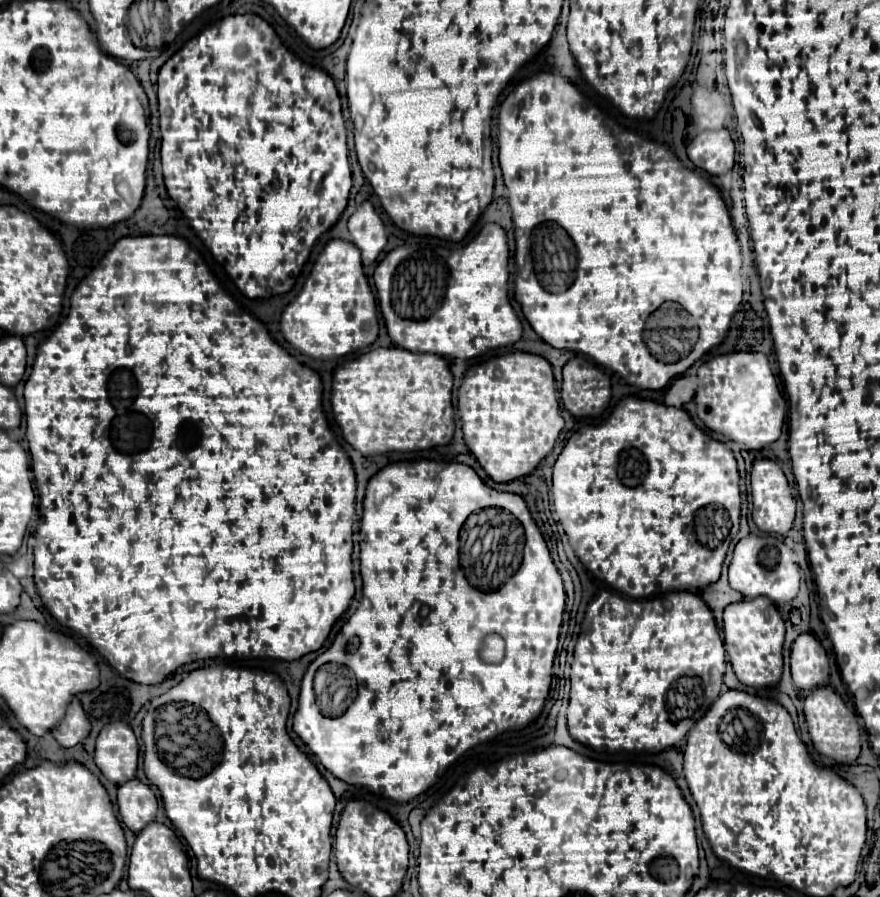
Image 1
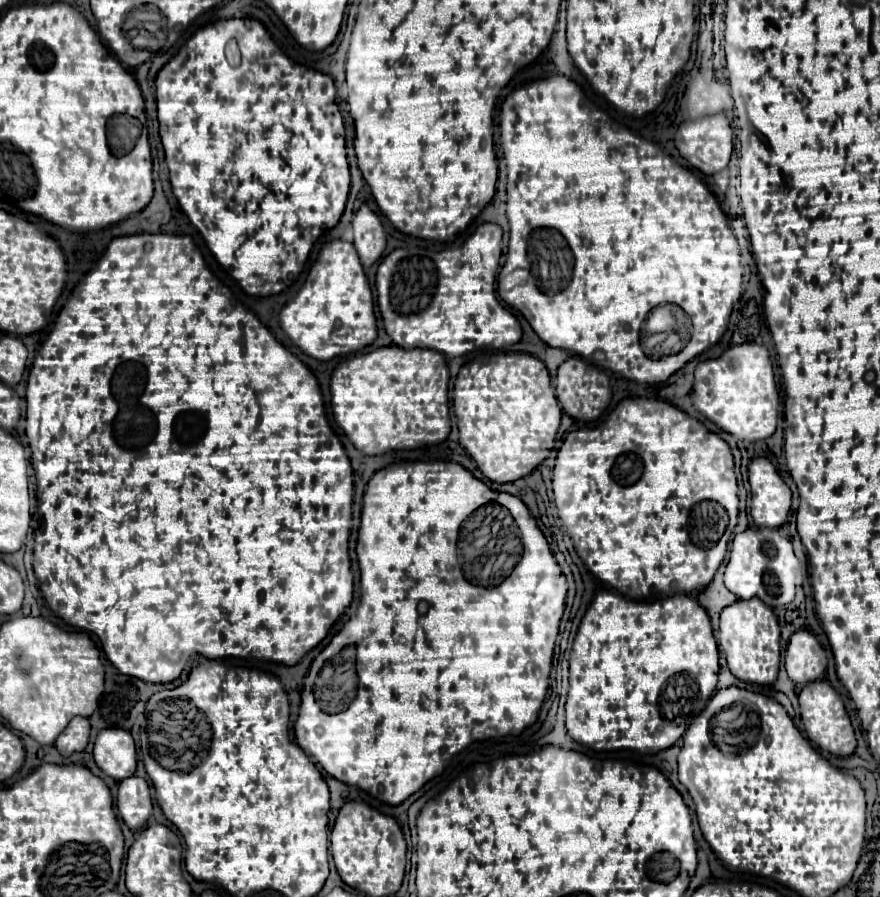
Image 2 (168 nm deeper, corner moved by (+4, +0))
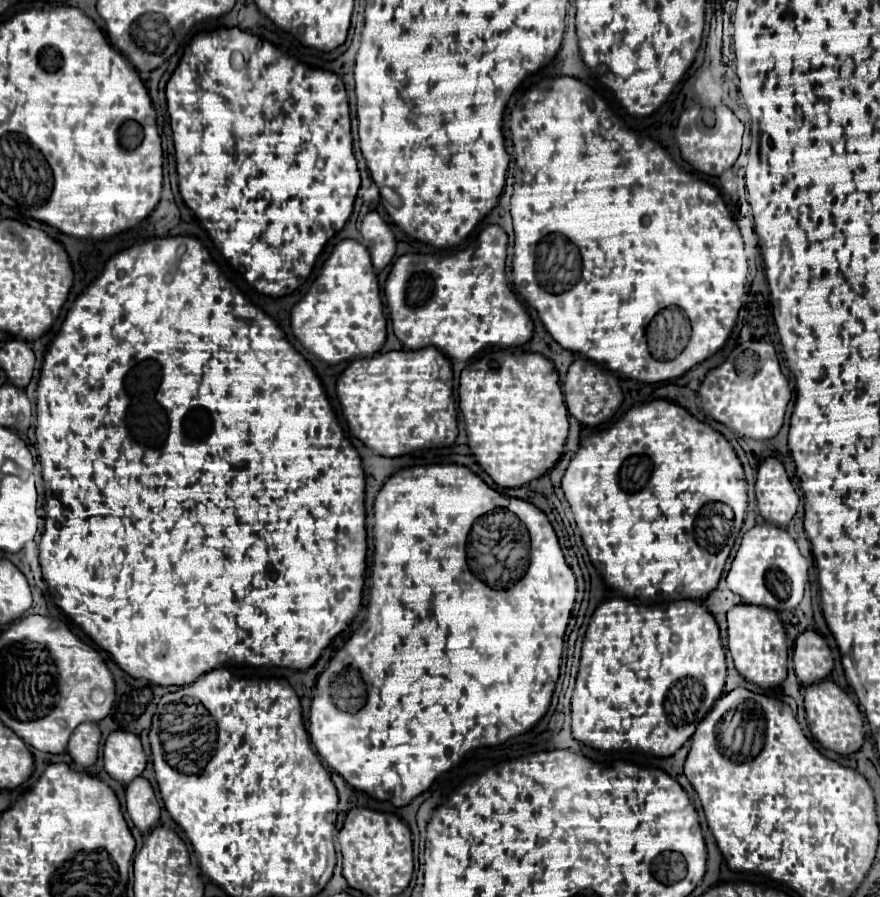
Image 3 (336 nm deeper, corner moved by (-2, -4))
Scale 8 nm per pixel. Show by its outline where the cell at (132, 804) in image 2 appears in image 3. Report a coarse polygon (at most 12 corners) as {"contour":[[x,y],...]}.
{"contour":[[134,778],[126,786],[126,812],[142,834],[158,822],[152,784]]}

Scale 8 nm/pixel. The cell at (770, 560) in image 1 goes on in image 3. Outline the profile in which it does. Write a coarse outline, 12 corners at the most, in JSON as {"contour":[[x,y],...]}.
{"contour":[[784,528],[744,534],[726,580],[746,604],[792,610],[808,560]]}

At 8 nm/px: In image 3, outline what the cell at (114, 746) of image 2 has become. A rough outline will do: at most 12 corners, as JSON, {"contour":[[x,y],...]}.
{"contour":[[116,730],[104,770],[128,784],[146,768],[140,738]]}

